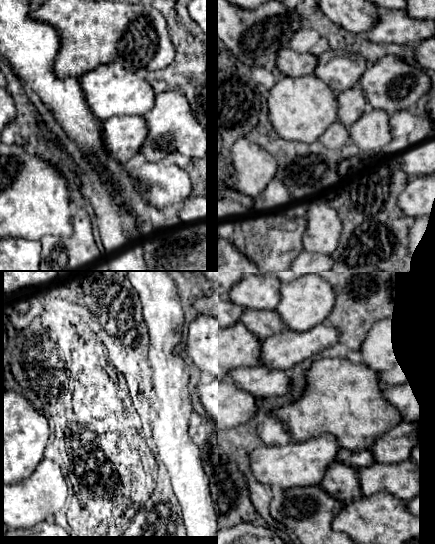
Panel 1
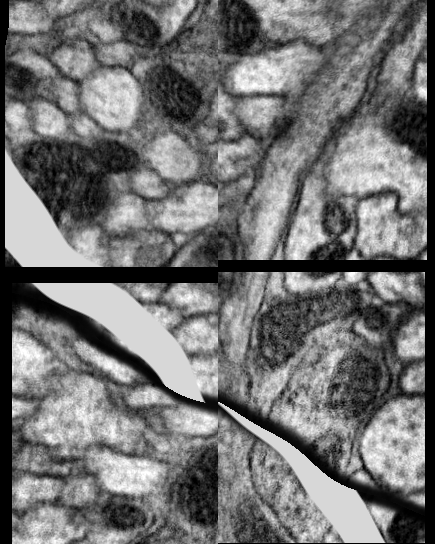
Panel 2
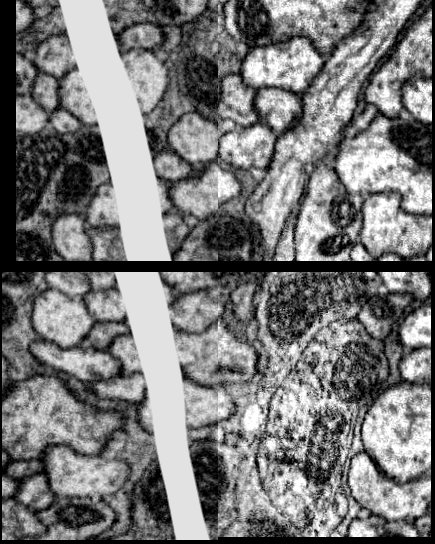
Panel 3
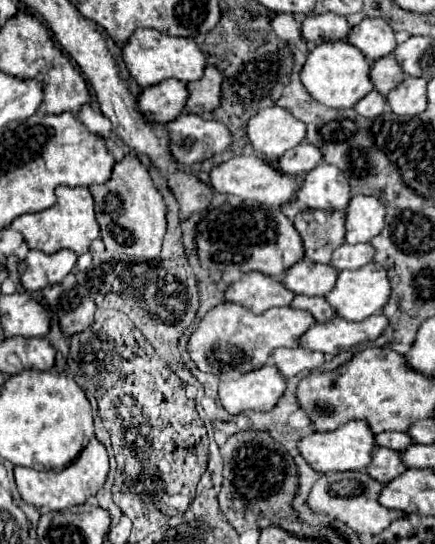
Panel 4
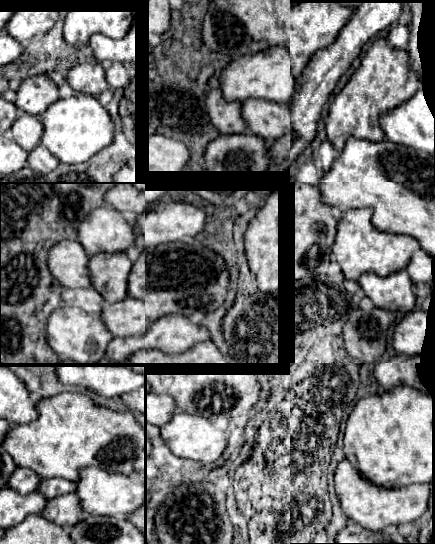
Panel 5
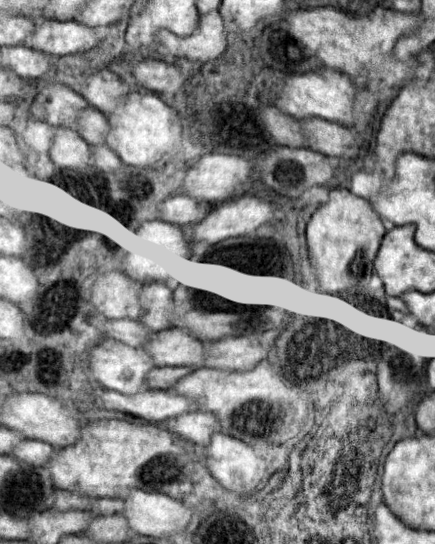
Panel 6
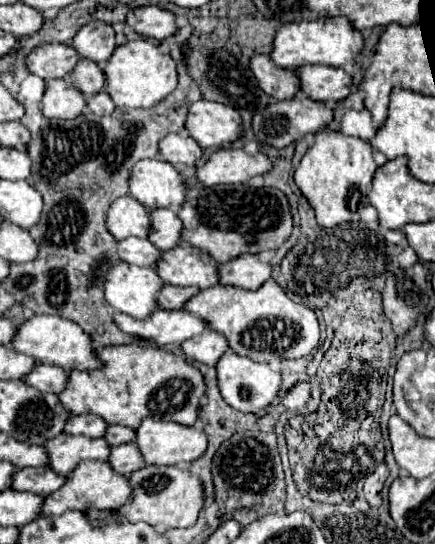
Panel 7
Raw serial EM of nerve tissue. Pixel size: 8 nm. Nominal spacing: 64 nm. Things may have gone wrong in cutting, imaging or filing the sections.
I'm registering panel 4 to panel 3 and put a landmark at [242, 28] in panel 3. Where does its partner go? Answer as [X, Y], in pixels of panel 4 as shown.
[206, 18]

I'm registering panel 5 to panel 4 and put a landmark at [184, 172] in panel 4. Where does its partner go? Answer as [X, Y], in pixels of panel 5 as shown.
[227, 211]

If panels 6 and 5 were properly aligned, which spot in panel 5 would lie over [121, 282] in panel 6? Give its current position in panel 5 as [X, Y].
[83, 254]

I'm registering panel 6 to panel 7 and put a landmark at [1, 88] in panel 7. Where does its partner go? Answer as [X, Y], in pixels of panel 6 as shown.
[14, 135]

